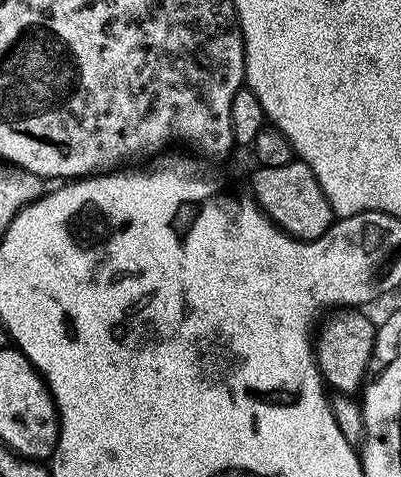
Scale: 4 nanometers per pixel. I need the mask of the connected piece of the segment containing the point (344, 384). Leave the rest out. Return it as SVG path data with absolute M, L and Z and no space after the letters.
M355 308L332 311L330 316L320 323L319 333L315 338L317 366L321 369L322 379L334 391L352 396L362 389L366 381L367 368L373 362L374 342L378 332L376 323L373 324L372 320L361 312L363 311Z

